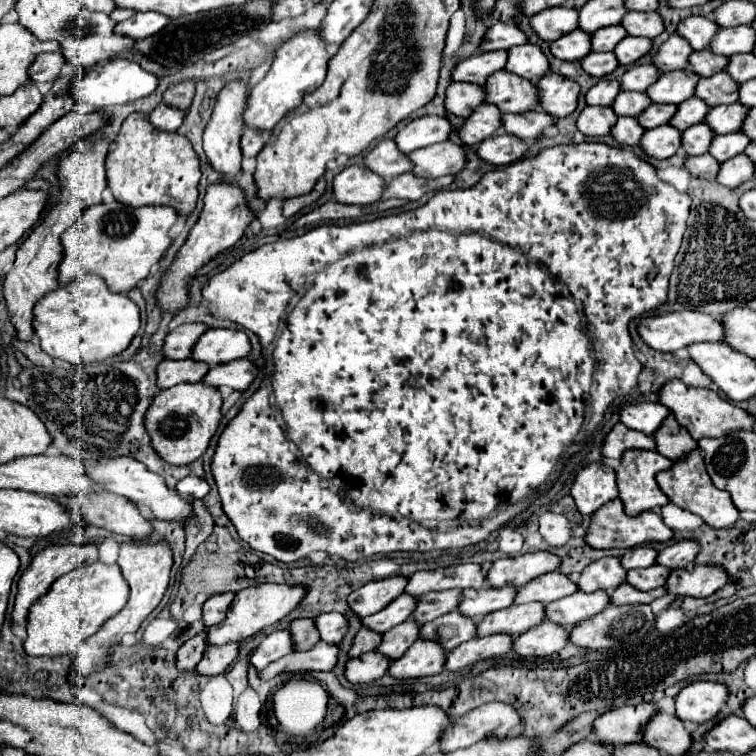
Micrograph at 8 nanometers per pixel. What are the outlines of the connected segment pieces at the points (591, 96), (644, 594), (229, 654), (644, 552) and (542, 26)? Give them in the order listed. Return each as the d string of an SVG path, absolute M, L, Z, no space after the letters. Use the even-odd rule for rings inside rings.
M602 79L586 93L586 101L588 101L588 105L612 105L620 91L622 91L620 81Z
M624 583L616 587L610 593L610 601L616 605L634 605L634 603L652 603L656 597L662 597L666 593L666 587L658 587L654 591L638 591L636 587L630 587L630 583Z
M226 643L226 645L210 645L206 651L204 651L204 657L202 661L196 665L196 671L200 675L220 675L228 669L228 665L238 657L238 651L240 651L240 645L238 643Z
M634 547L634 549L628 549L624 555L622 555L622 565L626 569L640 569L640 567L650 567L656 563L656 557L658 557L658 551L652 549L652 547Z
M562 5L554 9L546 9L530 17L530 23L544 41L554 41L566 35L568 31L578 29L578 9L562 7Z

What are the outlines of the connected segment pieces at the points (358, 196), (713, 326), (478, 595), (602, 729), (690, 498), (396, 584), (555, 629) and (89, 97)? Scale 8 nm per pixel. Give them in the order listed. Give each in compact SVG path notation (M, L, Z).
M350 165L344 171L340 171L334 179L336 201L346 205L378 203L384 187L386 187L386 179L374 175L370 169L362 165Z
M674 311L674 313L666 313L666 315L642 317L638 321L636 331L650 349L662 351L662 353L674 353L676 349L682 349L682 347L686 347L690 343L698 343L698 341L722 341L724 339L720 321L710 315L702 315L698 311Z
M484 587L484 589L466 589L458 609L472 619L480 619L498 609L506 609L514 603L516 587Z
M640 703L636 707L618 707L606 711L592 723L592 731L598 737L598 743L604 747L616 747L624 743L642 741L642 731L646 721L656 713L654 705Z
M698 449L686 453L684 459L674 461L674 465L668 471L658 473L656 481L674 505L702 517L710 527L730 527L738 521L740 511L734 507L734 503L730 503L728 491L720 491L714 487L714 483L710 481L708 473L706 473L706 467L704 467L704 461L702 461L702 455Z
M388 577L388 579L370 581L364 587L350 593L348 603L358 617L374 615L386 605L390 605L396 597L400 597L406 589L406 583L408 583L406 577Z
M544 619L540 625L514 639L514 651L522 657L548 657L566 647L568 641L570 629Z
M114 59L110 63L100 63L94 65L90 71L86 71L82 77L78 77L72 83L72 93L78 101L92 105L92 107L108 107L108 105L118 105L118 103L128 103L136 101L140 97L150 95L158 85L158 77L152 73L144 71L138 63L132 63L128 59Z

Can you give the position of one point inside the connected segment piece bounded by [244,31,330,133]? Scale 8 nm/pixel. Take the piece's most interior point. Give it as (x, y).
(300, 66)

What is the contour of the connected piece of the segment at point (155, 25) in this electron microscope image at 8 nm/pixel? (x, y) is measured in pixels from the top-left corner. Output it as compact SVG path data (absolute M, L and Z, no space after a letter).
M136 13L134 17L122 21L116 25L116 31L120 35L128 35L132 39L146 39L150 35L156 35L158 31L162 31L162 27L166 27L170 19L166 19L166 15L158 15L158 13Z

